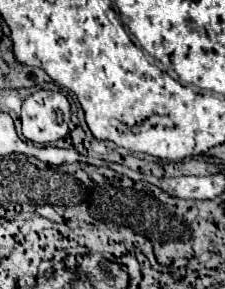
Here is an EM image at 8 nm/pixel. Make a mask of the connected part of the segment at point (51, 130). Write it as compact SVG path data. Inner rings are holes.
M33 92L21 108L23 136L35 144L49 144L65 138L69 132L69 120L71 106L61 92Z

